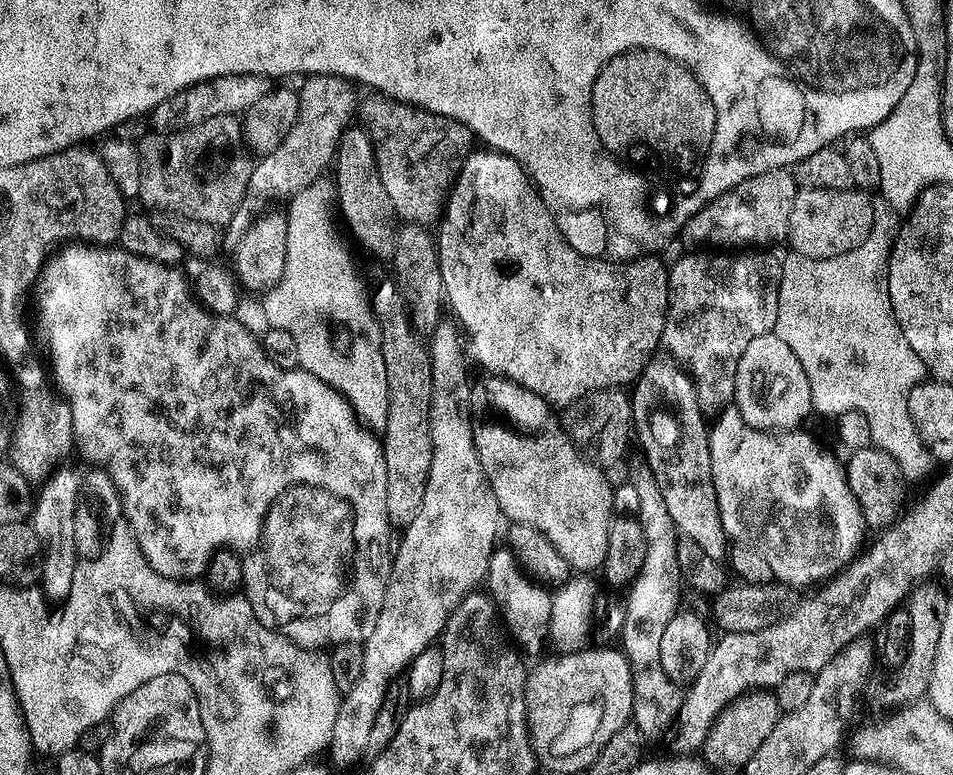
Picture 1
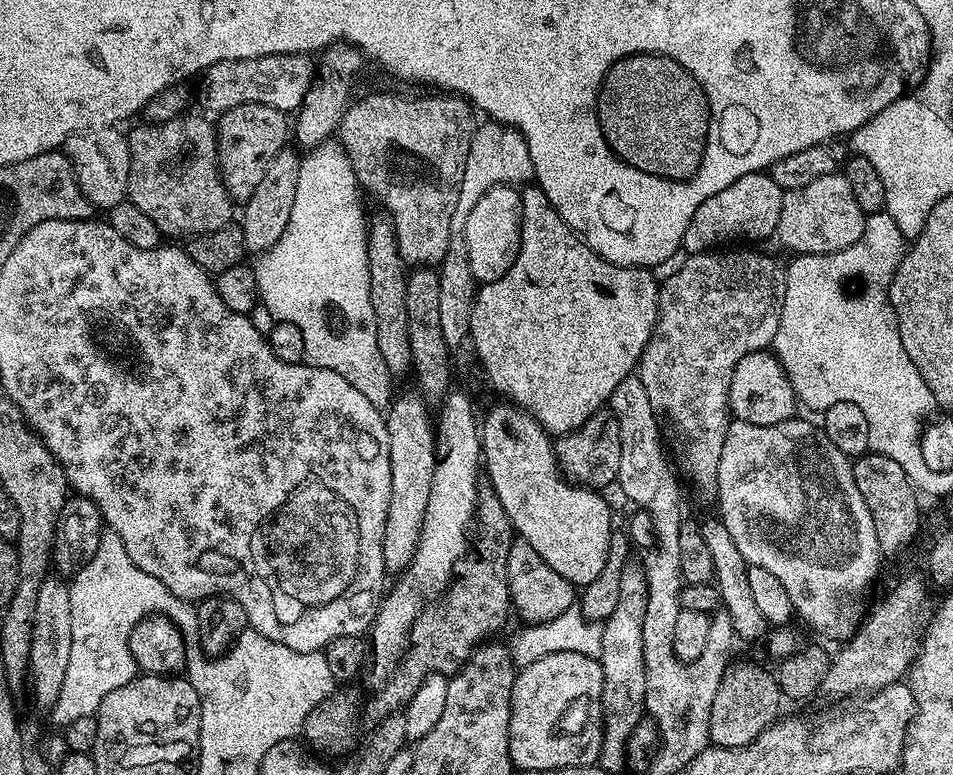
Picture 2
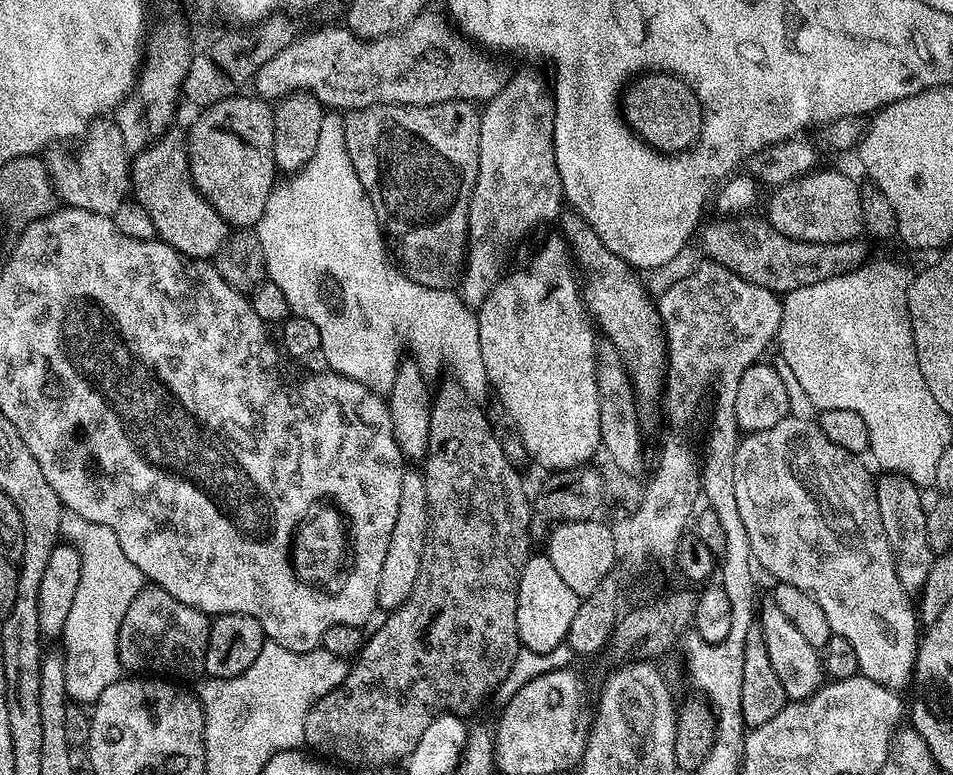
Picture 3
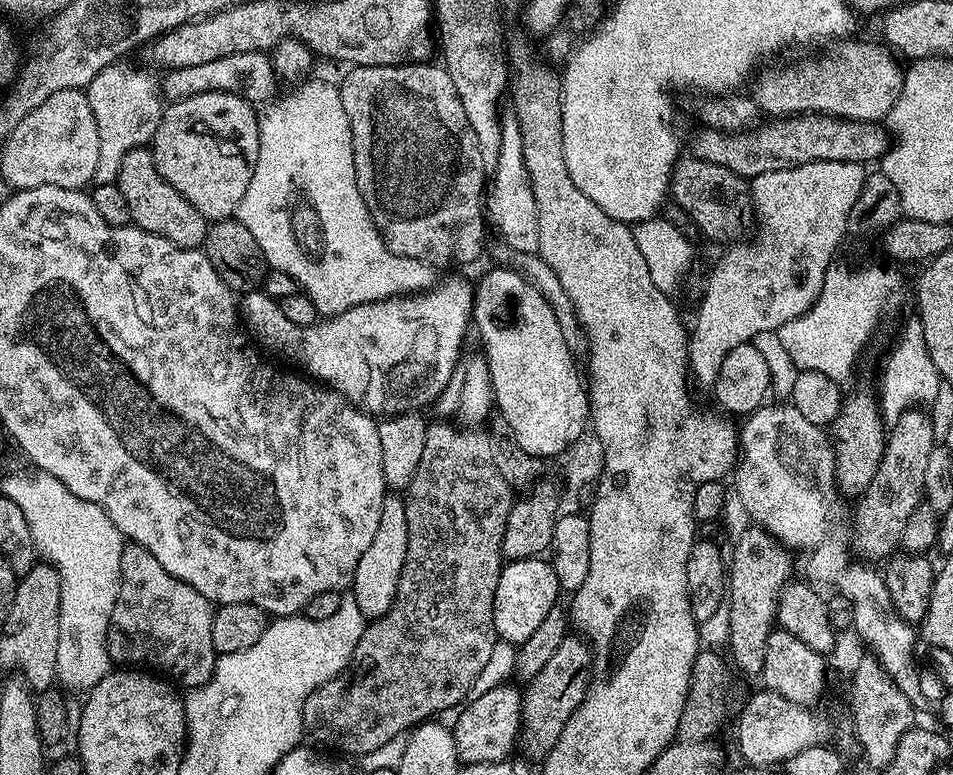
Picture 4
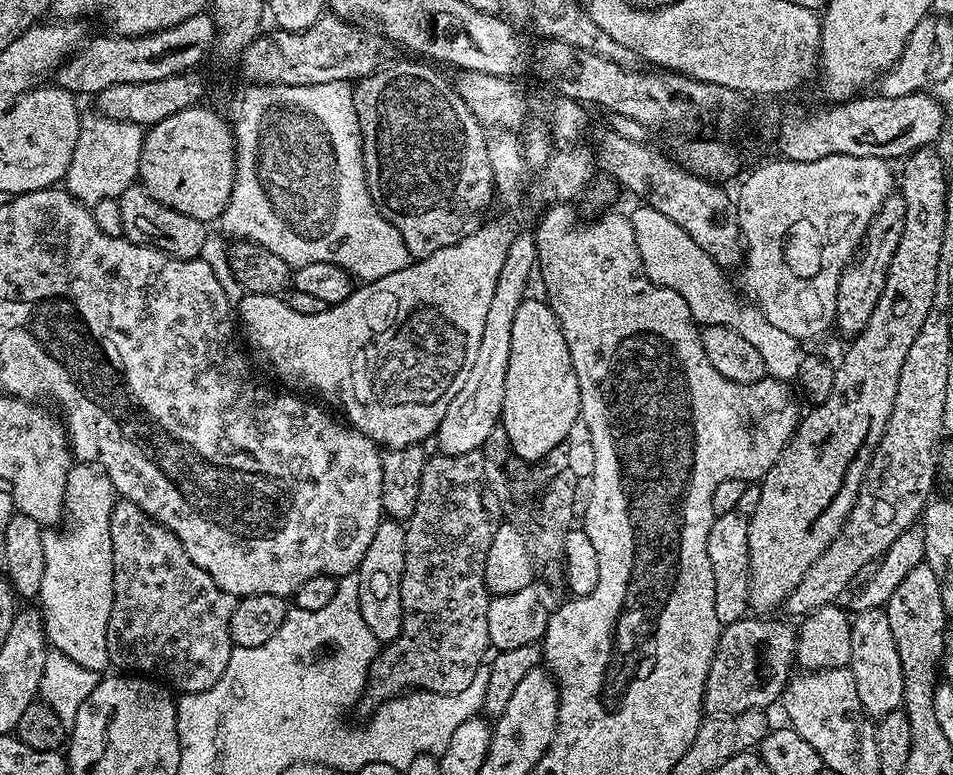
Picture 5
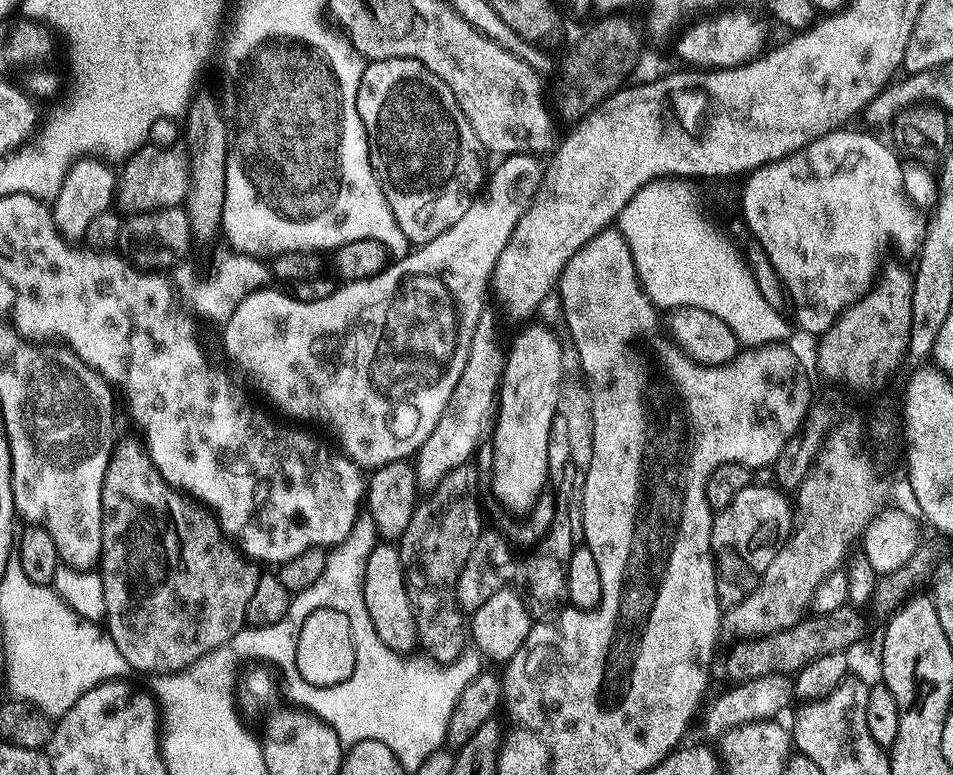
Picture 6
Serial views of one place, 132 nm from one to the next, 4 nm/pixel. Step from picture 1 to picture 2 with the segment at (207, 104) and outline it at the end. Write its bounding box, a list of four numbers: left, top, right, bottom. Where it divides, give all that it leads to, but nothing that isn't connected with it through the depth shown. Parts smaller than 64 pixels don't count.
[203,54,314,114]

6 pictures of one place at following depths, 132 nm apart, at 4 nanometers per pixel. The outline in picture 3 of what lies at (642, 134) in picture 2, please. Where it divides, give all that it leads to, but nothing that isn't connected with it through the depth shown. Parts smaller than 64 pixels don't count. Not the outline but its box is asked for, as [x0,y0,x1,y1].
[623,70,702,154]

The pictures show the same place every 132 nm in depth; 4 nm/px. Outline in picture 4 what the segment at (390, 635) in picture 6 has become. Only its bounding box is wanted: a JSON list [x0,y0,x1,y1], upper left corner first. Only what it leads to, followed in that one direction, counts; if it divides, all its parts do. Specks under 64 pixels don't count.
[350,503,406,622]

